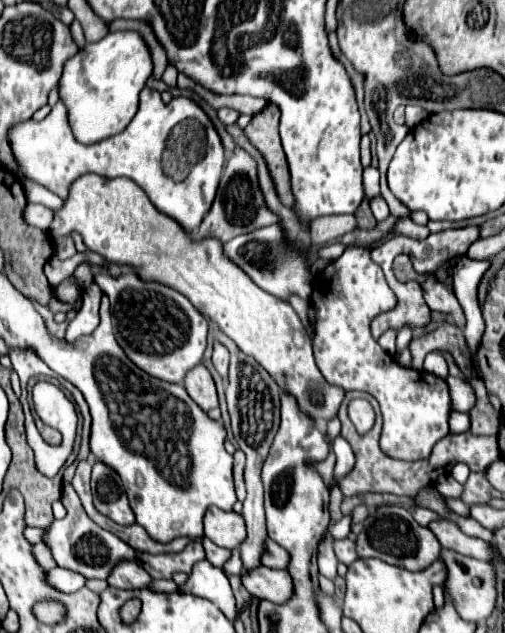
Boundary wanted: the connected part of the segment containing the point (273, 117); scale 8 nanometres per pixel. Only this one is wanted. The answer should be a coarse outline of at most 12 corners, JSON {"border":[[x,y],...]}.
{"border":[[268,104],[244,134],[264,156],[280,202],[292,208],[280,108]]}

